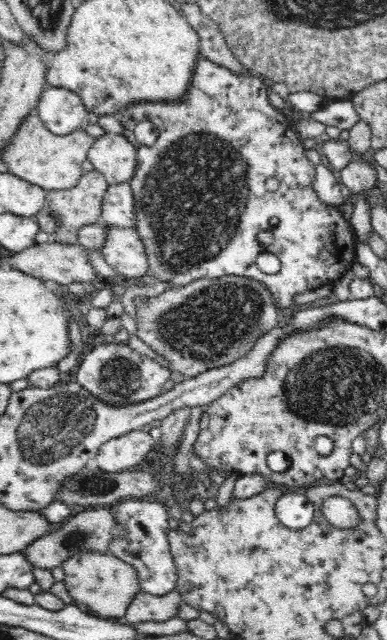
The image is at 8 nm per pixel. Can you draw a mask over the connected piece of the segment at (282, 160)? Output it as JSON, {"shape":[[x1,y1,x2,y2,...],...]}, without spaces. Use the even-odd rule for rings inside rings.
{"shape":[[201,56,197,60,197,65,191,81,191,89,185,95,181,103,137,103,129,106,120,114,119,120,122,120,125,126,124,136,136,147,137,167,135,175,131,178,130,186,134,195,135,217,137,234,143,242,148,255,149,274,154,275,157,281,172,281,174,286,187,285,189,282,201,279,217,279,225,275,237,275,239,277,252,277,267,286,267,289,274,296,274,301,279,308,285,307,287,310,293,301,293,295,317,289,321,285,334,283,355,263,355,243,356,236,353,234,350,223,347,223,339,214,339,209,325,206,317,197,312,183,315,177,315,168,311,166,305,156,305,149,302,140,293,128,293,123,278,110,271,106,267,99,267,89,269,83,267,80,257,75,235,74,229,71,229,68,217,66,217,64],[141,121,151,121,159,130,159,135,151,147,139,144,133,133,135,126],[261,231,271,231,273,233,273,243,266,250,263,250,257,242,257,234],[261,253,273,253,279,258,280,270,275,274,265,274,259,270,255,259]]}

